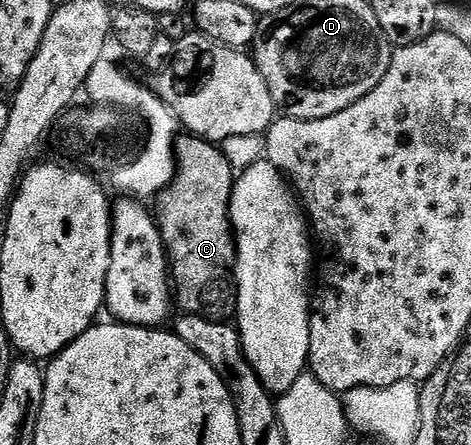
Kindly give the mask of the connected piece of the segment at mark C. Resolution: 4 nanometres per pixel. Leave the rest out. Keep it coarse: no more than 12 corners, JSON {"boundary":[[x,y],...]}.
{"boundary":[[174,142],[156,198],[172,297],[235,320],[236,171],[215,142]]}

